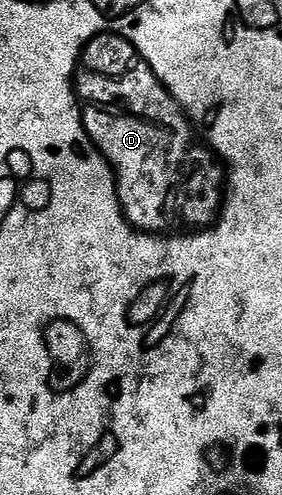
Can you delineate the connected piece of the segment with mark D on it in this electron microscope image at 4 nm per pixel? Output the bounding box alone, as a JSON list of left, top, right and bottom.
[74,35,226,233]

